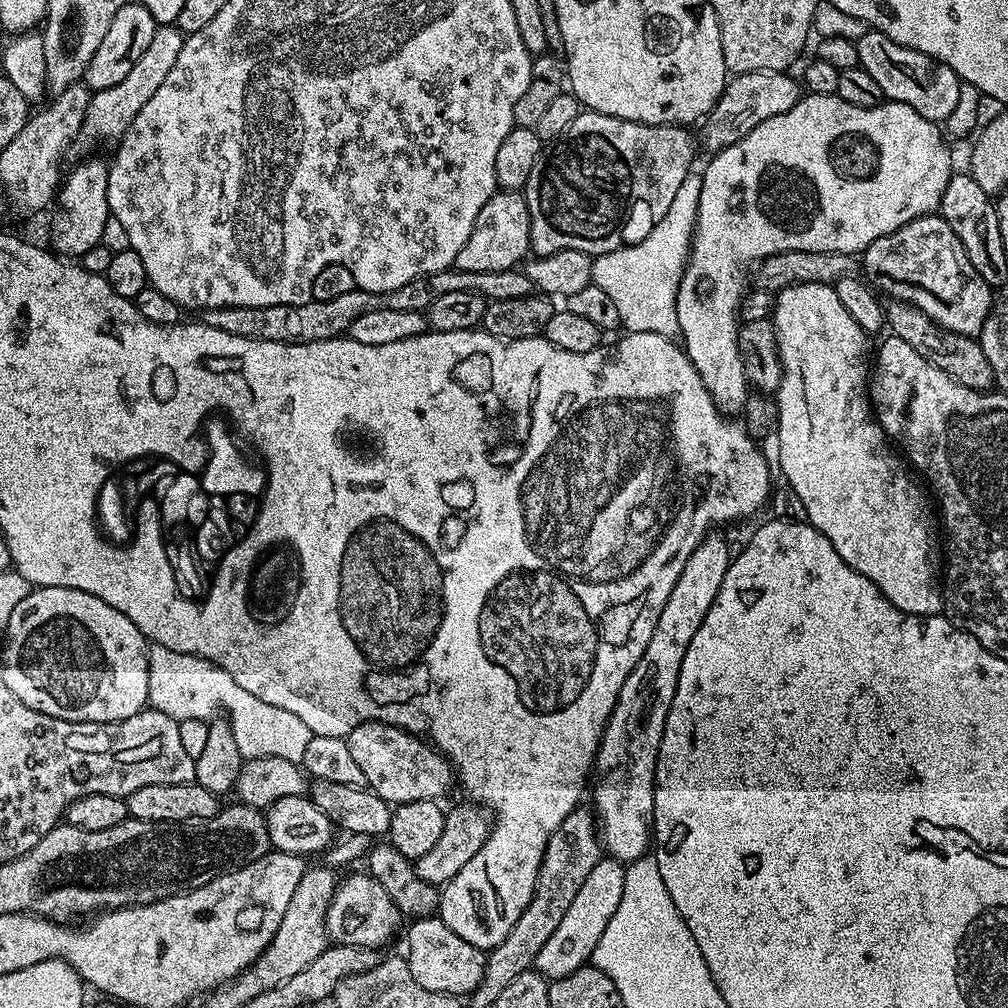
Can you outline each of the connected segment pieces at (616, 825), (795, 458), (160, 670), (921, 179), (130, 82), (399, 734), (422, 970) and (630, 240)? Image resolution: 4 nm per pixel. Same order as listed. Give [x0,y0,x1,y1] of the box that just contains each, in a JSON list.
[[590,535,734,862],[770,282,942,616],[148,644,313,764],[676,94,954,414],[82,26,185,141],[346,720,454,805],[406,915,485,997],[522,111,696,258]]

